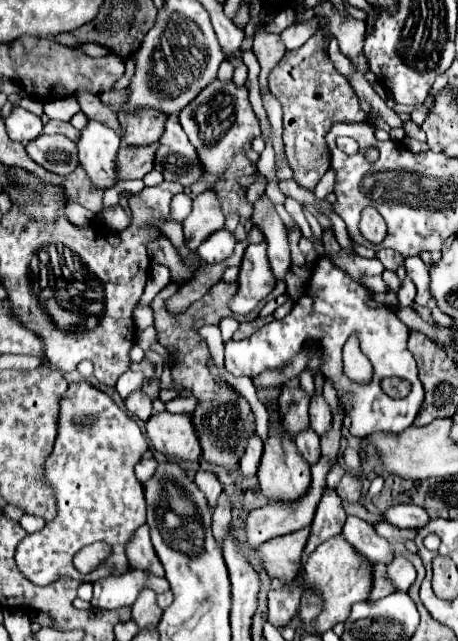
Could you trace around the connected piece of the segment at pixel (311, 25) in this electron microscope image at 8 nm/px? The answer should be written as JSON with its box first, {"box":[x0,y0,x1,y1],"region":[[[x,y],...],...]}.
{"box":[281,19,317,49],"region":[[[315,19],[307,21],[307,23],[291,25],[291,27],[287,27],[287,29],[281,33],[281,41],[285,43],[287,49],[301,47],[301,45],[315,33],[315,27],[317,27],[317,21],[315,21]]]}

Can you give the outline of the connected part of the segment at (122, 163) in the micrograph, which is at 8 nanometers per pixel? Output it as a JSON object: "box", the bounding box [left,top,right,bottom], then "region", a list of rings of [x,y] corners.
{"box":[117,143,159,179],"region":[[[159,143],[147,147],[121,147],[117,157],[117,171],[121,179],[143,179],[145,173],[153,169],[155,151]]]}

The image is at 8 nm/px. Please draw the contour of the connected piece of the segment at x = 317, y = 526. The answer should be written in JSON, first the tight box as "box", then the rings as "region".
{"box":[303,487,347,559],"region":[[[327,487],[323,497],[321,497],[321,503],[317,507],[315,519],[311,523],[311,535],[309,535],[309,541],[305,545],[303,559],[307,559],[307,555],[315,547],[319,547],[323,541],[327,541],[329,537],[335,537],[337,533],[341,533],[345,519],[347,519],[347,513],[343,509],[341,497],[335,493],[335,489]]]}

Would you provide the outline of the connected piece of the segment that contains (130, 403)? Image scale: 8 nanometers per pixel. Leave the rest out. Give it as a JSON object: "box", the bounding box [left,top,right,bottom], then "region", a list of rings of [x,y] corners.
{"box":[125,387,153,421],"region":[[[139,387],[137,391],[129,393],[129,397],[125,399],[125,405],[127,405],[127,411],[131,411],[135,417],[139,417],[141,421],[147,421],[153,413],[153,407],[151,407],[151,399],[147,397],[147,393],[143,391],[143,387]]]}

